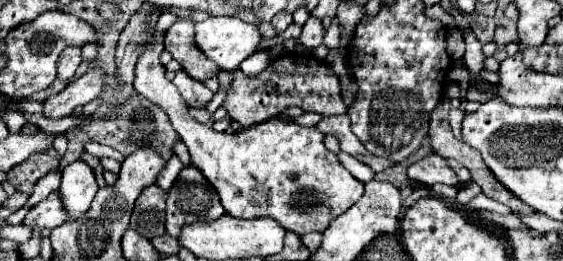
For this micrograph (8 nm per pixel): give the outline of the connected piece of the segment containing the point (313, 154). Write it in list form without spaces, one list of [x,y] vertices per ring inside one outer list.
[[[151,26],[151,38],[135,64],[135,90],[169,116],[173,128],[189,148],[191,164],[215,186],[227,214],[235,218],[269,216],[277,220],[281,228],[297,234],[323,232],[333,218],[349,210],[363,196],[363,184],[325,148],[323,134],[317,128],[303,128],[293,120],[271,118],[235,134],[225,134],[193,120],[173,82],[165,78],[165,68],[159,60],[163,52],[163,32],[161,38],[155,38],[155,32],[157,26]]]

